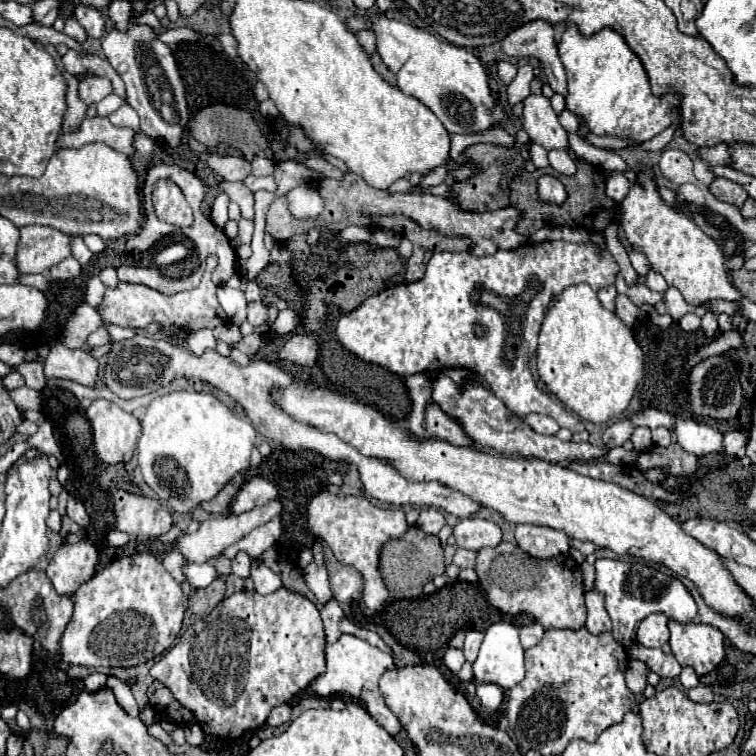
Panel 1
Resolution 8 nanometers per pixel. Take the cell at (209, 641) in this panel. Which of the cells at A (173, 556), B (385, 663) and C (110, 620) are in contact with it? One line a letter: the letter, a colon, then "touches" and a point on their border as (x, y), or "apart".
A: apart
B: touches (325, 665)
C: touches (168, 649)

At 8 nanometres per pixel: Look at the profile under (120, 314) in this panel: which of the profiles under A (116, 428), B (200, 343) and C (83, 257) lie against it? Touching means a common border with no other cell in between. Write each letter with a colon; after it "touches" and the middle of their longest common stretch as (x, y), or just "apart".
A: apart
B: touches (198, 330)
C: apart

